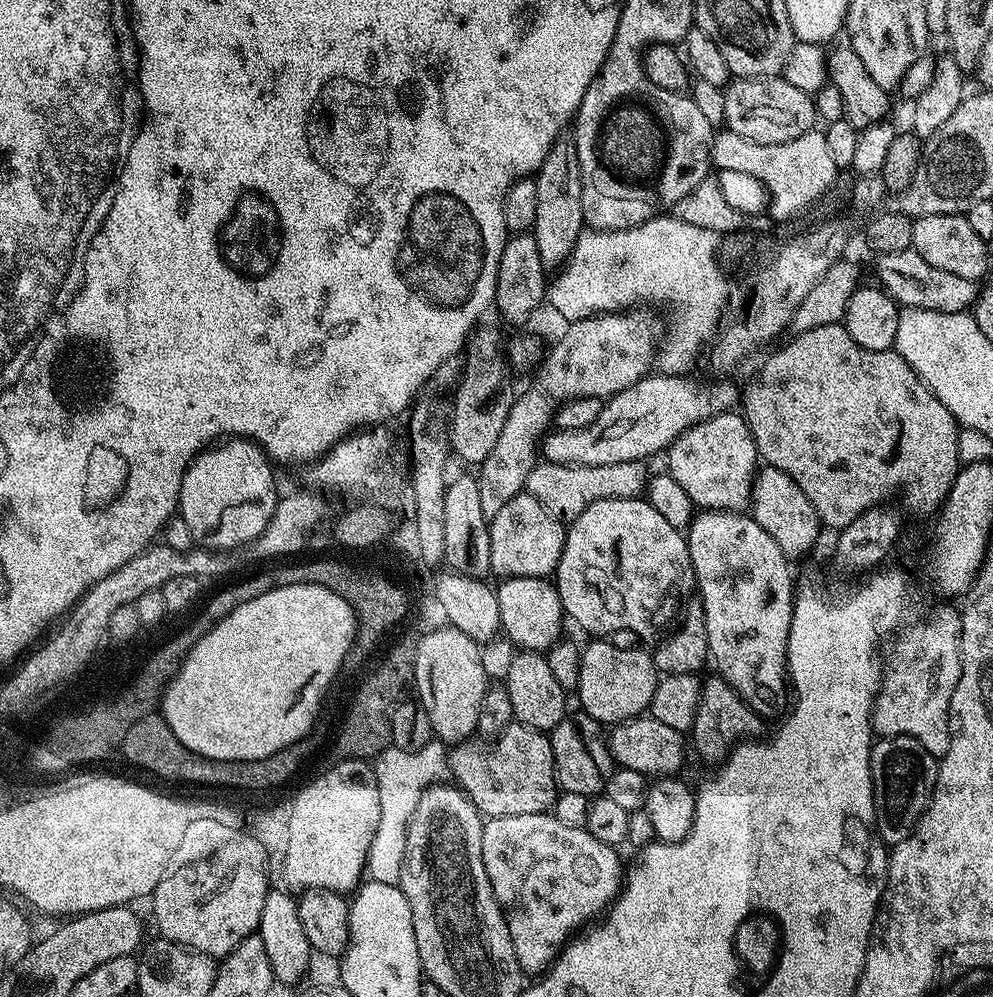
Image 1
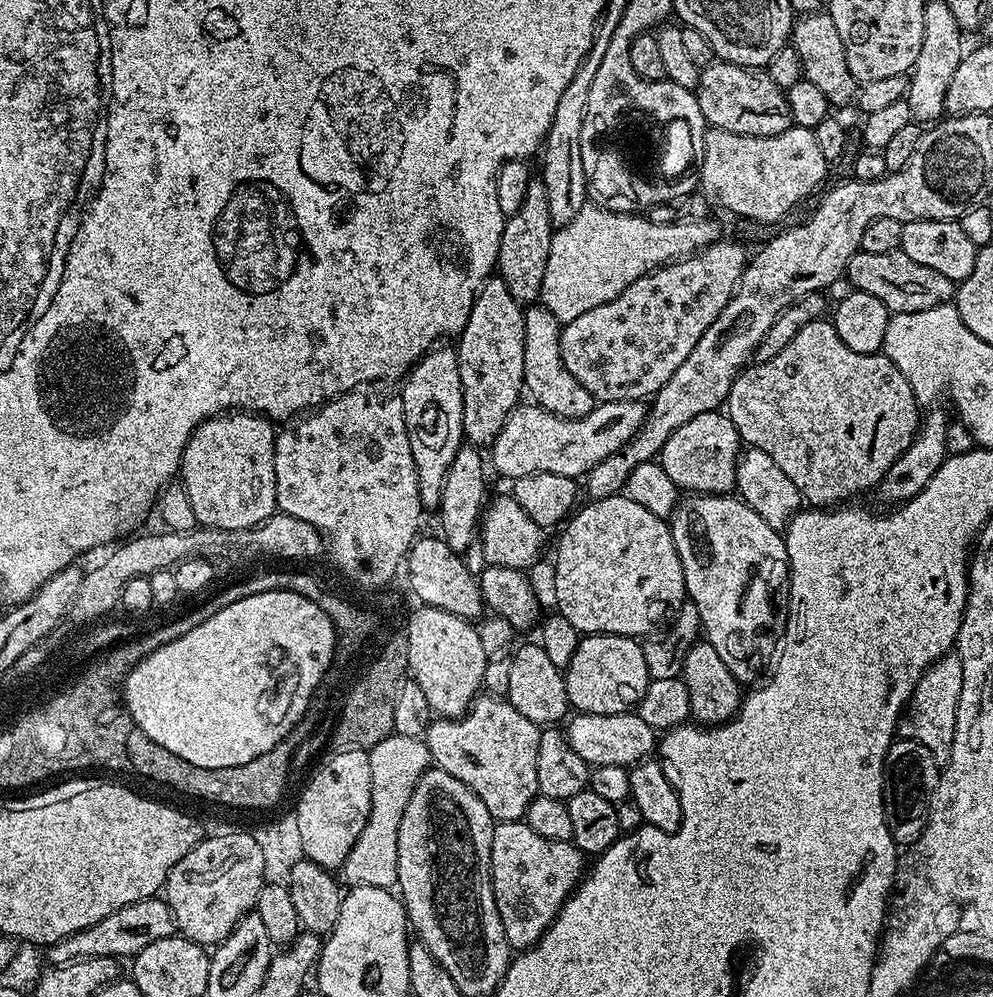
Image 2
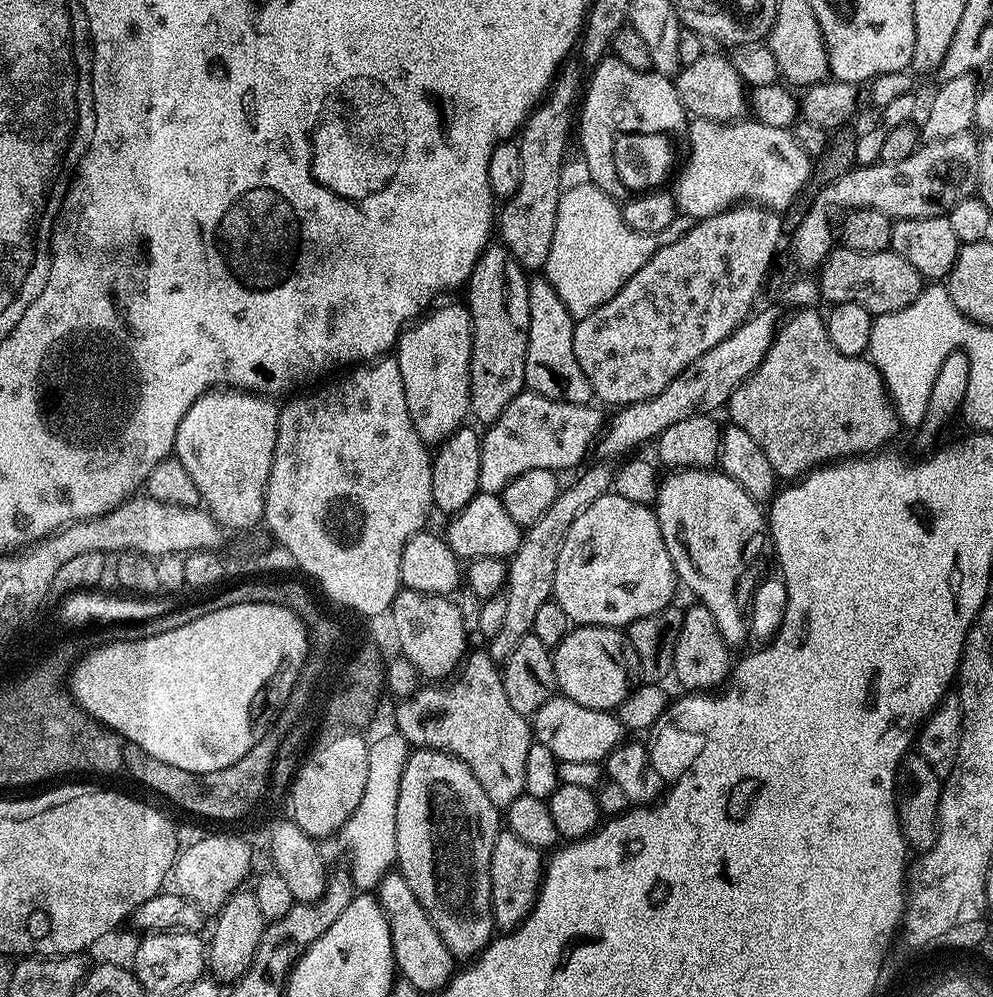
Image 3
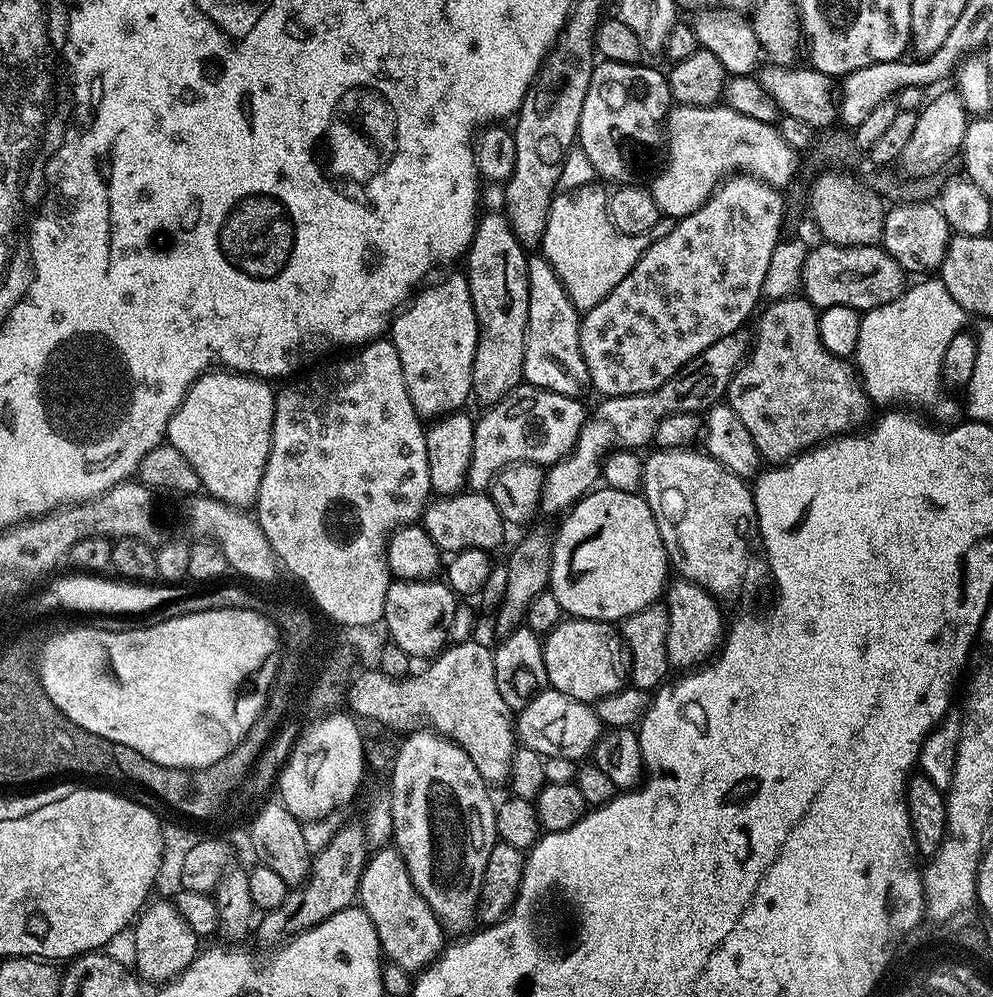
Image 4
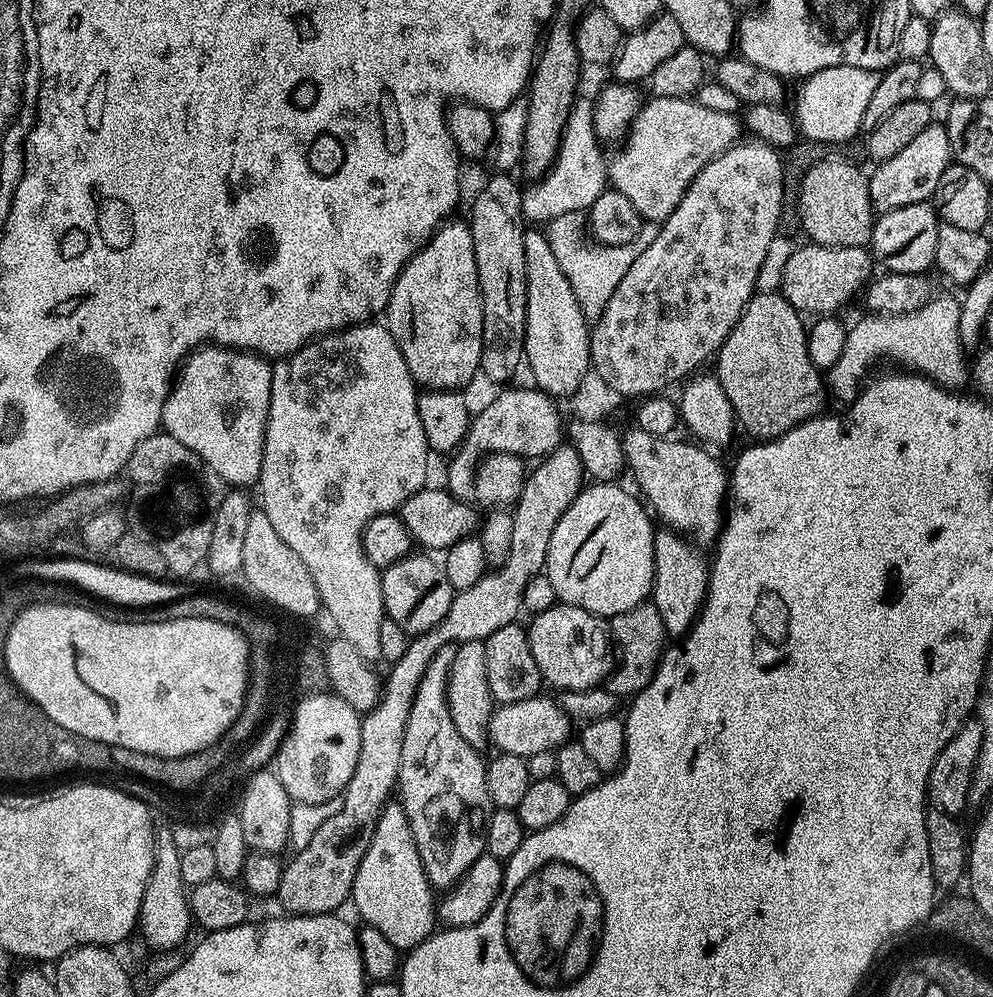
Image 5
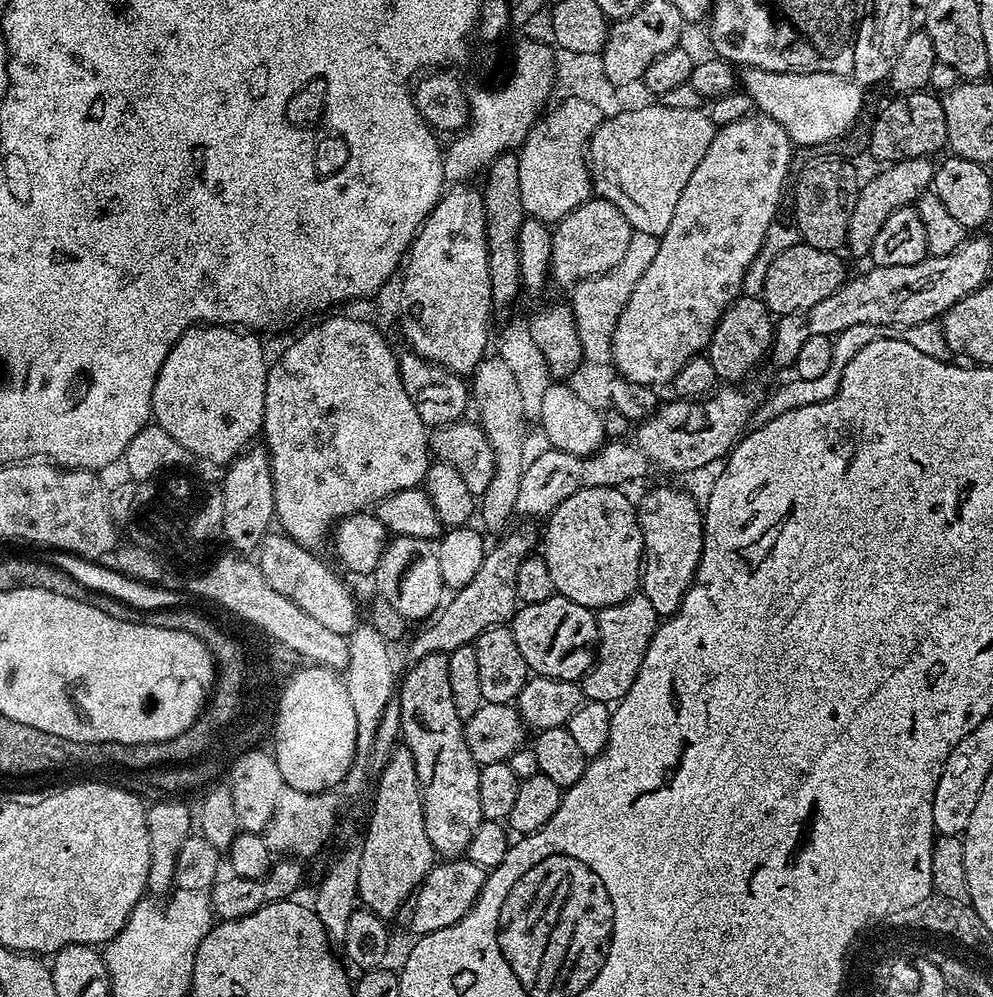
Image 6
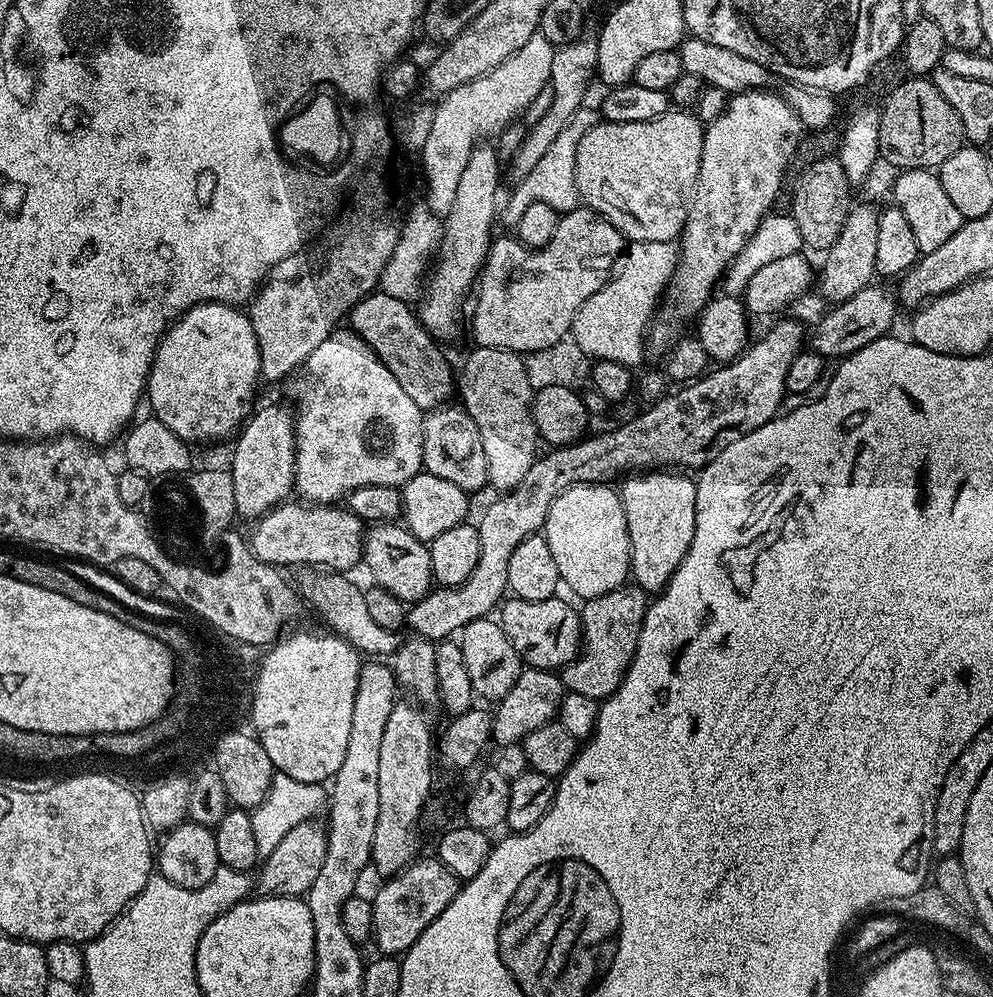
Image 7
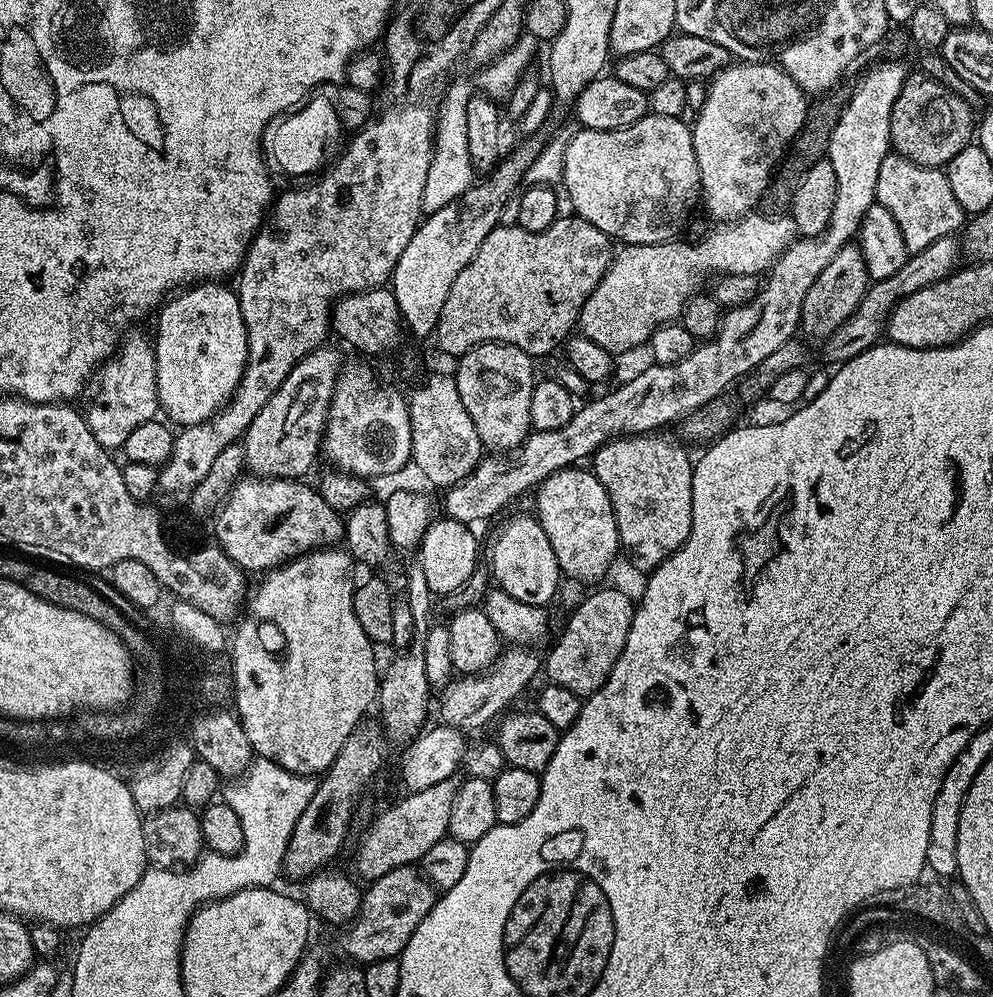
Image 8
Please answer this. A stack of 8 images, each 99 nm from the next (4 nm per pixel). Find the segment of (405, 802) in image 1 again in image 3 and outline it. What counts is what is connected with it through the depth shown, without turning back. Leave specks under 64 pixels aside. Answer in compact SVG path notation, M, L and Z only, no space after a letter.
M390 732L369 743L366 788L362 800L338 833L350 856L348 875L357 891L377 889L382 877L396 864L398 788L409 755L408 740L397 732Z

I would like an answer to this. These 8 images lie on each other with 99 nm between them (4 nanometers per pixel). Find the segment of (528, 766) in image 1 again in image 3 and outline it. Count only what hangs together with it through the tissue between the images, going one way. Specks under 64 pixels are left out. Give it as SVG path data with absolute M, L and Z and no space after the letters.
M469 651L450 682L429 683L420 687L416 695L401 699L397 704L400 705L396 708L395 731L403 735L409 745L448 752L466 762L474 778L478 778L482 790L486 790L486 798L490 798L496 808L506 810L514 798L525 795L526 754L530 754L530 746L534 743L532 725L529 717L518 714L518 710L510 706L506 699L501 665L487 651Z

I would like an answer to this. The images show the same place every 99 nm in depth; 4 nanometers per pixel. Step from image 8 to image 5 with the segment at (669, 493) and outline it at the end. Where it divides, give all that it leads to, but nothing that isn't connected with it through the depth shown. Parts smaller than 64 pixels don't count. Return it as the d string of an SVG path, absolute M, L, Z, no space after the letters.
M675 530L657 531L654 538L654 582L650 602L662 614L665 633L683 638L692 630L692 623L700 616L700 607L708 593L709 561L699 547Z

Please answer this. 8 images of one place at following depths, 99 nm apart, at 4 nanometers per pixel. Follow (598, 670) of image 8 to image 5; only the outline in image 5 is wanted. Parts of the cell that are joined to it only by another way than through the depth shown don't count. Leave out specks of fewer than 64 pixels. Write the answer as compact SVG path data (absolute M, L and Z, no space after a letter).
M645 602L611 617L610 631L618 659L607 678L606 686L618 698L637 696L654 678L656 667L660 665L660 658L664 655L666 633L662 614L658 614L658 606Z

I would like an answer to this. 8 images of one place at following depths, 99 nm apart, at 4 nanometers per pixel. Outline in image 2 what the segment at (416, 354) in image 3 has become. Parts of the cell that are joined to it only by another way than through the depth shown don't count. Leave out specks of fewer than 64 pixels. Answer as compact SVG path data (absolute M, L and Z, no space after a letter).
M433 347L432 351L421 356L403 377L404 389L398 392L404 417L406 418L406 434L410 438L410 454L414 454L414 466L418 474L418 494L420 495L421 509L439 509L442 486L446 474L450 470L450 462L454 462L454 454L462 447L464 440L464 427L462 426L462 378L458 370L458 358L455 347Z

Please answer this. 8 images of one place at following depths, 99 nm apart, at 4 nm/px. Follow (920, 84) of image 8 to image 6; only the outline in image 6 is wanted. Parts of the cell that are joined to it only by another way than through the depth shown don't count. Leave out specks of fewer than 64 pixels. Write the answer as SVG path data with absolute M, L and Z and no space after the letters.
M931 91L905 92L891 97L893 100L881 110L872 124L872 133L868 136L868 148L876 160L881 160L881 165L896 164L900 160L918 160L931 157L931 152L942 149L948 143L948 131L946 130L946 114L939 95Z

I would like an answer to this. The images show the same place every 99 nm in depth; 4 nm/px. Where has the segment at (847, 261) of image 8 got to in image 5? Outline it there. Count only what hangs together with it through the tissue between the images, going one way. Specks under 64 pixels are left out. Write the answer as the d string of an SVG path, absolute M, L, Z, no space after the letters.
M939 123L929 124L918 138L914 138L894 158L879 161L876 169L871 169L868 177L870 186L870 202L877 213L898 210L898 206L914 206L931 201L932 195L936 192L938 178L953 163L952 147L948 137L947 127L938 126Z

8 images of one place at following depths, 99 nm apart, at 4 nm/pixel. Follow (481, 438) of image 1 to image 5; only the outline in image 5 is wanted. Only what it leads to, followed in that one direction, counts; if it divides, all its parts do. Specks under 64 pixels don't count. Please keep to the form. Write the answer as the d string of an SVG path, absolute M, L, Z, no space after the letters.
M498 172L477 194L468 217L469 228L474 238L475 261L478 265L478 286L484 311L482 330L482 358L480 372L492 380L511 381L524 358L524 335L526 334L526 262L525 240L526 219L522 213L521 185L517 185L509 173Z

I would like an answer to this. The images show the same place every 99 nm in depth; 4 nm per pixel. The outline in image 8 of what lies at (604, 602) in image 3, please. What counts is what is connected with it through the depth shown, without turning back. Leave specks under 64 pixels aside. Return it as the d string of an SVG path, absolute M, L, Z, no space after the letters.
M573 466L563 468L560 472L550 474L535 489L536 509L534 515L540 521L542 530L546 530L546 538L550 538L550 546L554 546L554 558L558 558L558 566L565 577L572 580L600 580L604 571L612 564L616 552L621 551L620 539L618 538L618 526L614 518L614 506L610 506L610 494L598 482L596 473L585 470L583 467Z

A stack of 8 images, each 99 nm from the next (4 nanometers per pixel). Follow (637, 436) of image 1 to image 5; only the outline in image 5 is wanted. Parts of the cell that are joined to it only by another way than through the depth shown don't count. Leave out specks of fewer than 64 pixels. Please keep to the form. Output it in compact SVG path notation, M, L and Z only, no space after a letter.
M508 386L505 392L500 392L484 409L473 415L472 423L468 425L466 447L456 449L448 464L448 484L446 490L455 500L465 502L475 501L474 478L476 477L477 461L490 452L509 452L521 458L536 456L543 458L555 448L560 447L566 436L566 420L560 417L560 408L555 399L539 388L519 388Z

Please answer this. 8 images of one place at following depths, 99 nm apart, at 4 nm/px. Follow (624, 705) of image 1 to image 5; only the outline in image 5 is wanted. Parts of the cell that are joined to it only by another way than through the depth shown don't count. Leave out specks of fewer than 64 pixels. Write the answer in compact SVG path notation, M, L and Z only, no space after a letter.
M558 602L550 610L535 613L531 620L526 628L528 641L545 685L553 684L560 692L581 692L607 681L614 667L614 641L605 617Z

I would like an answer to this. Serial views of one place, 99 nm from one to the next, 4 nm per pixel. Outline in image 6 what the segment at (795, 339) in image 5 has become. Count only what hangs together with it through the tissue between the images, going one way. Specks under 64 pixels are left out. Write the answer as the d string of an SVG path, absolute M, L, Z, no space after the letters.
M741 294L736 297L736 301L722 314L722 318L708 343L706 355L710 366L714 366L714 374L717 378L724 382L740 382L736 380L742 379L763 356L767 357L769 355L773 339L774 317L764 304L763 299L759 295L747 296L747 294Z

